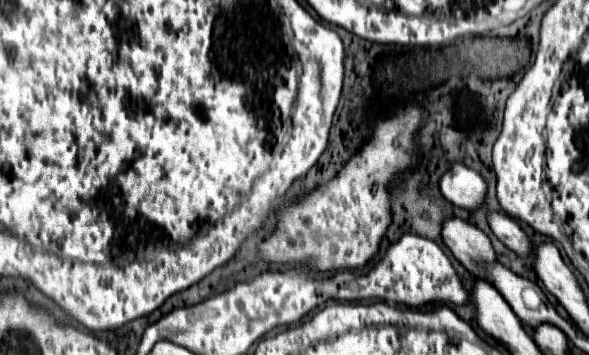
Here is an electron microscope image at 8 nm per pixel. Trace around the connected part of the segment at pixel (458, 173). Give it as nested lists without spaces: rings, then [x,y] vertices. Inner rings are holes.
[[[452,163],[452,167],[440,177],[442,195],[464,209],[476,209],[484,203],[486,183],[474,169],[464,163]]]

